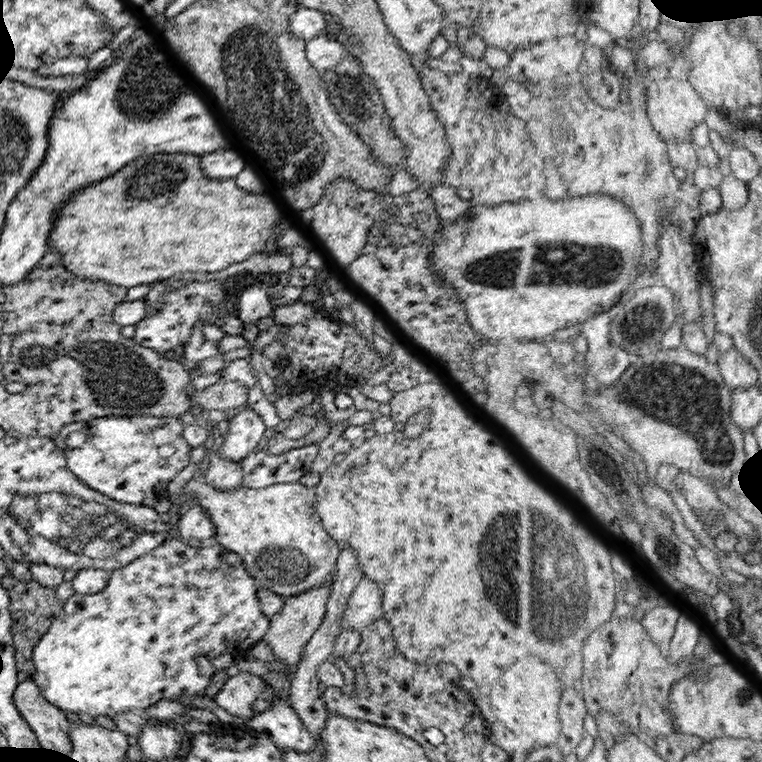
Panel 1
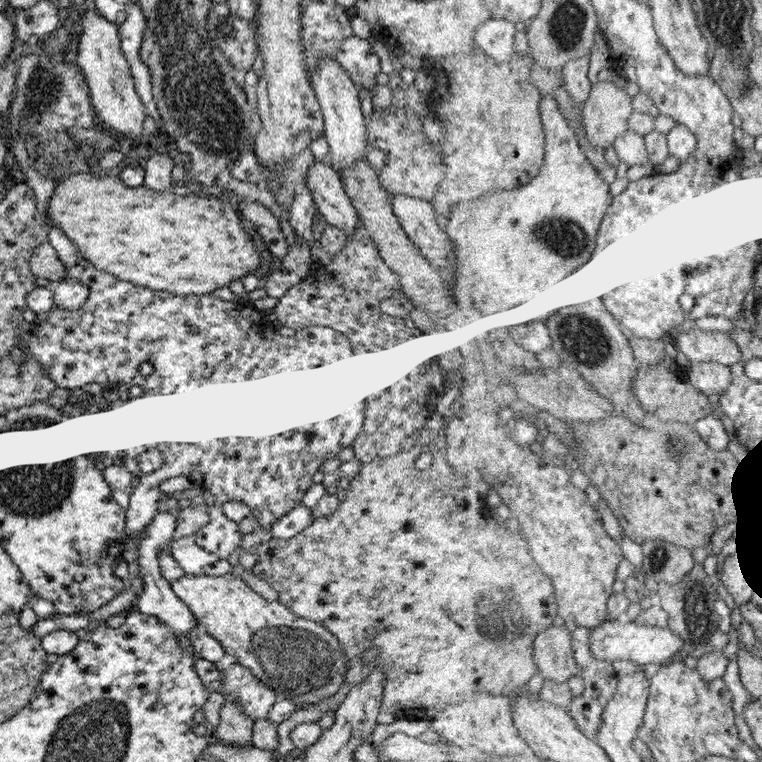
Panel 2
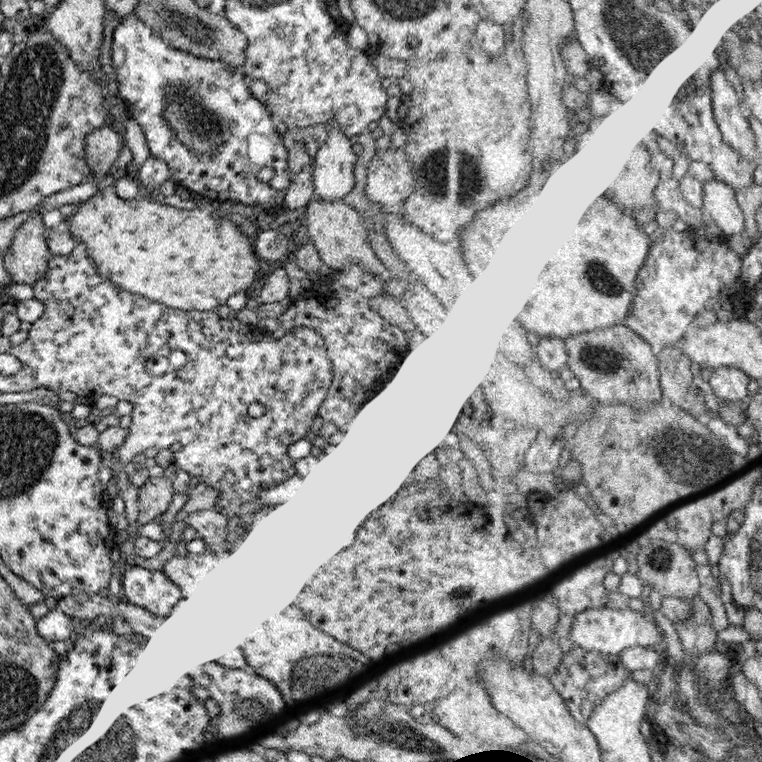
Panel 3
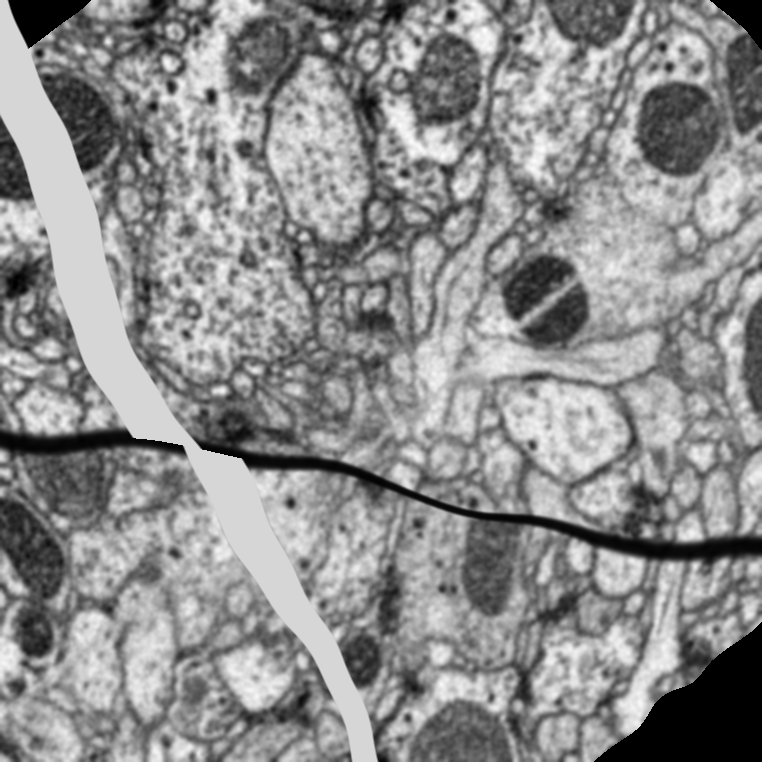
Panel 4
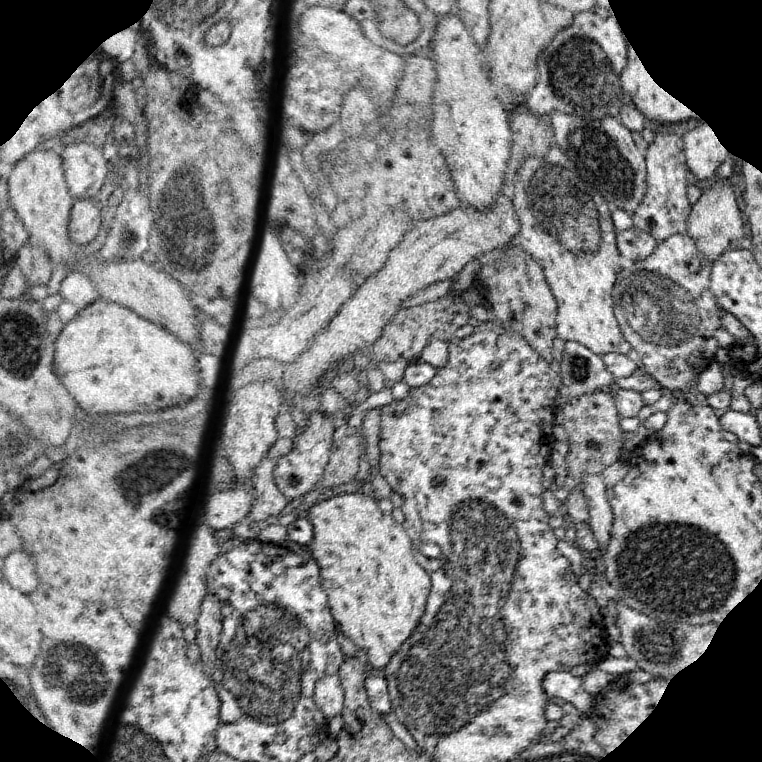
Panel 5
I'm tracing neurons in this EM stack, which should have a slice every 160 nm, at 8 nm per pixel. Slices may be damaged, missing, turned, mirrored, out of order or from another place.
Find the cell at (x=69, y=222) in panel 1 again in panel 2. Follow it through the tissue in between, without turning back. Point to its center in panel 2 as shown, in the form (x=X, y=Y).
(x=188, y=246)

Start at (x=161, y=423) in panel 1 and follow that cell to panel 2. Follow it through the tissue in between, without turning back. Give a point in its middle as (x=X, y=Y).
(x=49, y=505)

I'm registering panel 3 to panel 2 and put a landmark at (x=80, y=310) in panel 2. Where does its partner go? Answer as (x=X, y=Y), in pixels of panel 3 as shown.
(x=78, y=327)

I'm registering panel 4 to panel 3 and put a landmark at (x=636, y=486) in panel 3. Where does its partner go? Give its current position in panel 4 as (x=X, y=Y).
(x=437, y=555)

